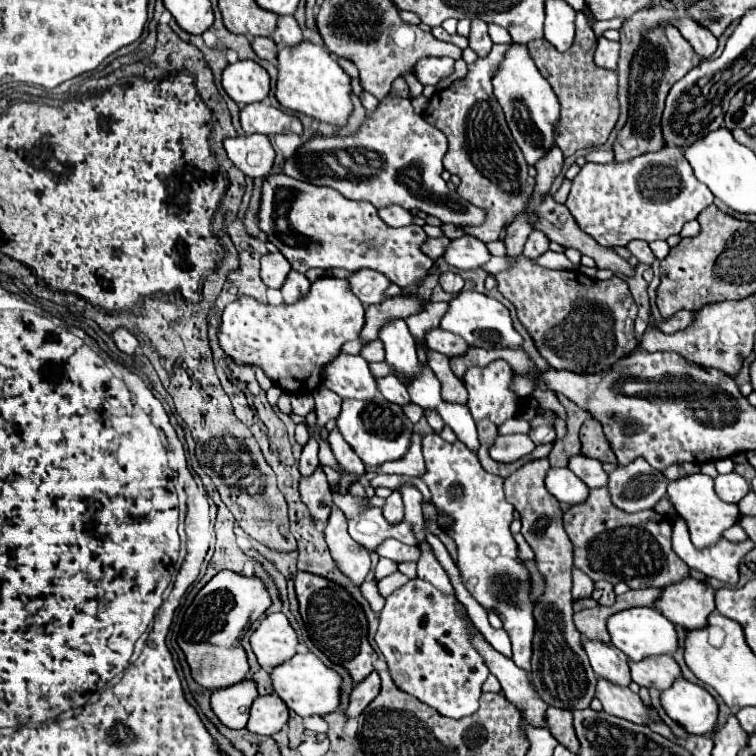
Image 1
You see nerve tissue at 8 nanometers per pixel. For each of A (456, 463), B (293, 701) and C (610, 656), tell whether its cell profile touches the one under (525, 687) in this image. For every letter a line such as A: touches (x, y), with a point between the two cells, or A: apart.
A: touches (519, 666)
B: apart
C: apart

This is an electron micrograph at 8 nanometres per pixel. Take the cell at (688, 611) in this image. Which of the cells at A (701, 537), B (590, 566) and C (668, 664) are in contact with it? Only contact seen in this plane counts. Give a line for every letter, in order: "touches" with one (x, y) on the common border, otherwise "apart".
A: apart
B: touches (677, 582)
C: apart

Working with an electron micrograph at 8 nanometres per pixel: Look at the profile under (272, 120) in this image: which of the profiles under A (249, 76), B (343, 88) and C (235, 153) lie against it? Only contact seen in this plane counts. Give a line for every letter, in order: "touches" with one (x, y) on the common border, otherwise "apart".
A: touches (253, 102)
B: touches (287, 111)
C: touches (257, 133)

